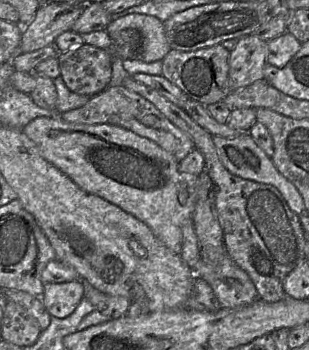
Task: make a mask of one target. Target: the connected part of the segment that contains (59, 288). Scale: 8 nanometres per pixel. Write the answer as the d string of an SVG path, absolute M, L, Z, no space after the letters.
M80 279L63 283L48 282L44 284L40 298L52 317L65 318L75 311L85 297L86 287Z

